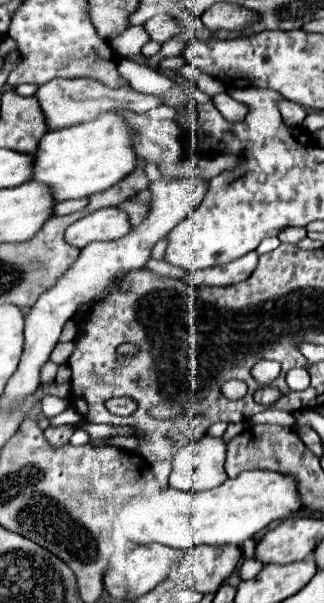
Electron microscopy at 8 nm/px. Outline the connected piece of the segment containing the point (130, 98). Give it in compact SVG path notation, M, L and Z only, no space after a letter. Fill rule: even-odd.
M60 77L40 85L36 91L36 99L40 101L40 107L46 115L50 129L62 129L62 127L86 123L86 121L92 121L100 113L106 113L110 109L130 109L134 113L148 113L152 107L162 105L160 97L134 91L132 87L110 89L94 79L60 79Z

